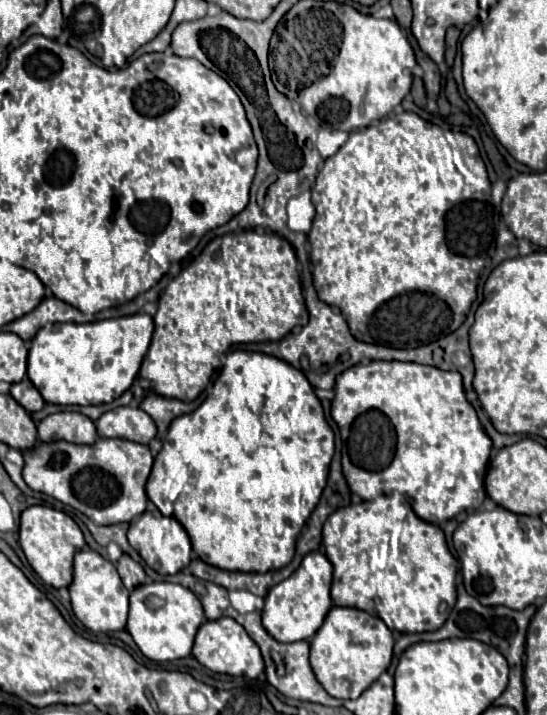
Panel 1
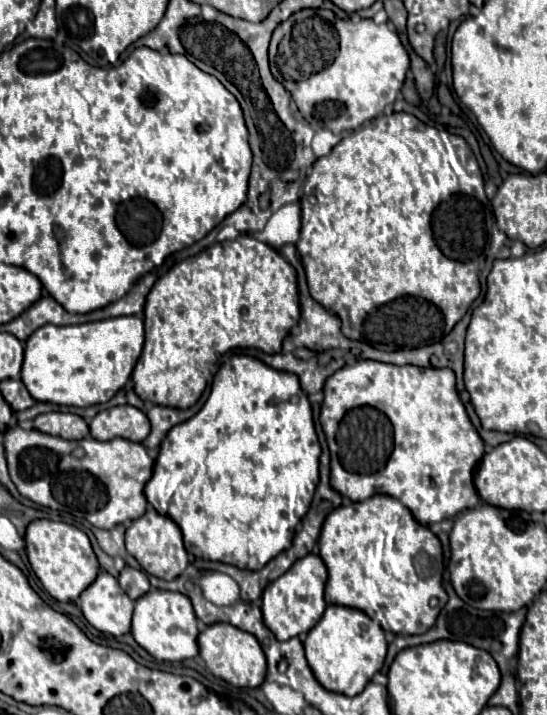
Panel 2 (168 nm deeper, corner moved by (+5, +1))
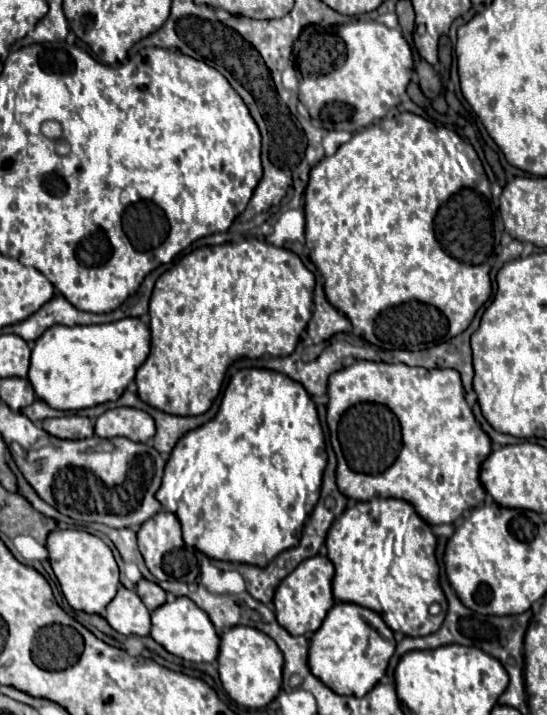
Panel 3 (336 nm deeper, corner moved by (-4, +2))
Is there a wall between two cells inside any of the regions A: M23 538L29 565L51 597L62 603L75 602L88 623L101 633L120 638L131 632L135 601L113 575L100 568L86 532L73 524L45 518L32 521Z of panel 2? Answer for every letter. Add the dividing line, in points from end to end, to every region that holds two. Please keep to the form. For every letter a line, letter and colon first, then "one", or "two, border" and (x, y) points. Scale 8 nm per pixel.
A: two, border (101, 569), (95, 579), (79, 595), (76, 603)

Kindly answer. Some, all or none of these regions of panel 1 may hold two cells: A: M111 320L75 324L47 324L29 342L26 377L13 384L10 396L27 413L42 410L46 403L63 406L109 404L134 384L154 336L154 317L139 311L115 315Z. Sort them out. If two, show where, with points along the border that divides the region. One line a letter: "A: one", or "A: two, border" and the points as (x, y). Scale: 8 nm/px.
A: two, border (26, 377), (40, 393), (45, 403)

